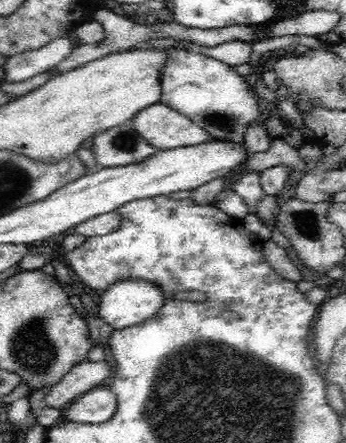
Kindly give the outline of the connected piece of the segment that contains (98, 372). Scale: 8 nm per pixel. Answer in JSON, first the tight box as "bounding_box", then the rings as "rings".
{"bounding_box":[43,360,112,408],"rings":[[[85,360],[76,364],[50,388],[43,398],[43,404],[49,408],[67,407],[93,387],[107,384],[112,378],[111,368],[105,360],[97,362]]]}

